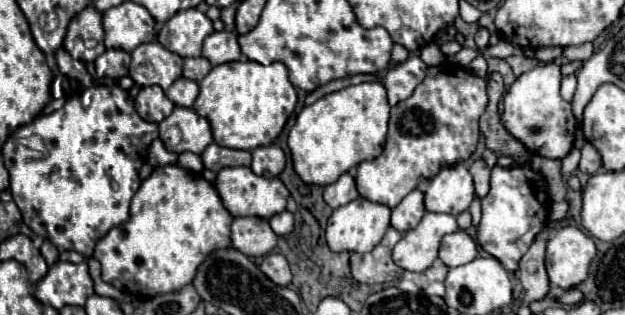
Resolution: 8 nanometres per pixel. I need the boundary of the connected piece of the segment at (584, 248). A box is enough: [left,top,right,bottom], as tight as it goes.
[545,227,597,289]

